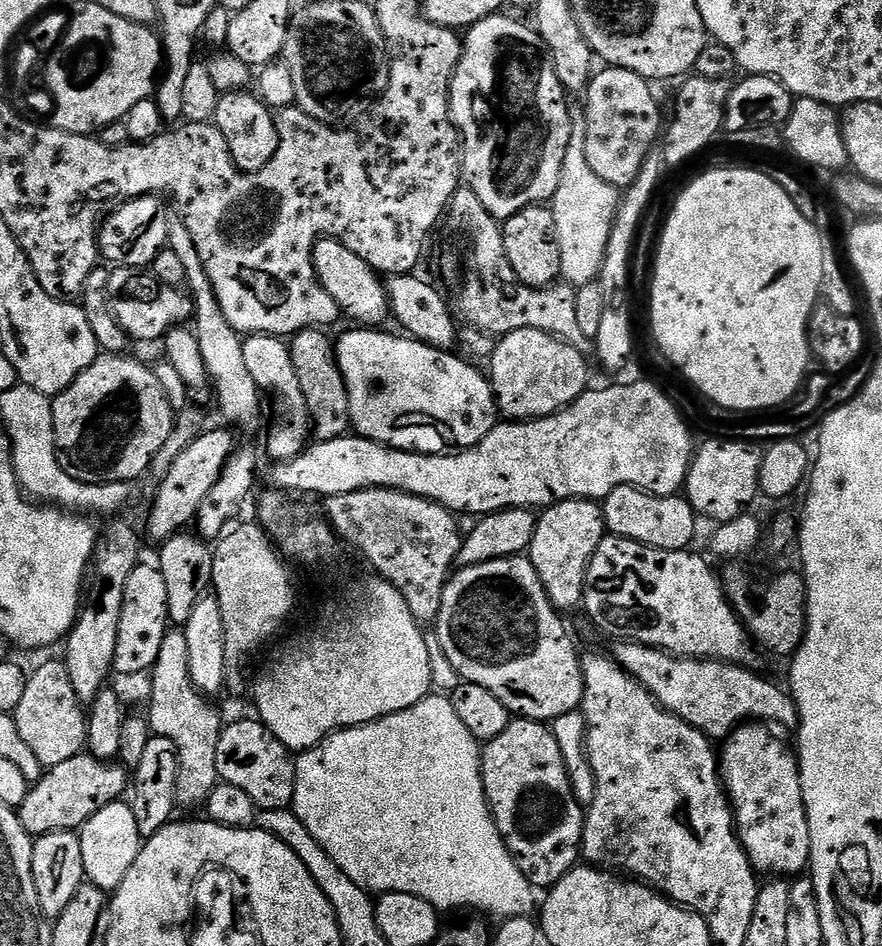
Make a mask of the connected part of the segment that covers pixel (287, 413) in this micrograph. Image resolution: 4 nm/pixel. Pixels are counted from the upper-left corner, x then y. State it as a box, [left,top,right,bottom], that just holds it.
[242,336,310,461]

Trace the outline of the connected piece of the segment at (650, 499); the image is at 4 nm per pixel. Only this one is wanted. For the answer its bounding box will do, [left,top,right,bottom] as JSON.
[602,486,697,552]

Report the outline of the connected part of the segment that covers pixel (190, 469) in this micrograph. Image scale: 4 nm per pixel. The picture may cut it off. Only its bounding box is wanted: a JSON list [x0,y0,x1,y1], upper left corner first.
[148,432,234,542]

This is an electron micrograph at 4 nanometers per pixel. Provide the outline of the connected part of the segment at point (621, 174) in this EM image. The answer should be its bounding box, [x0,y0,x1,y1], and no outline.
[586,66,662,190]

